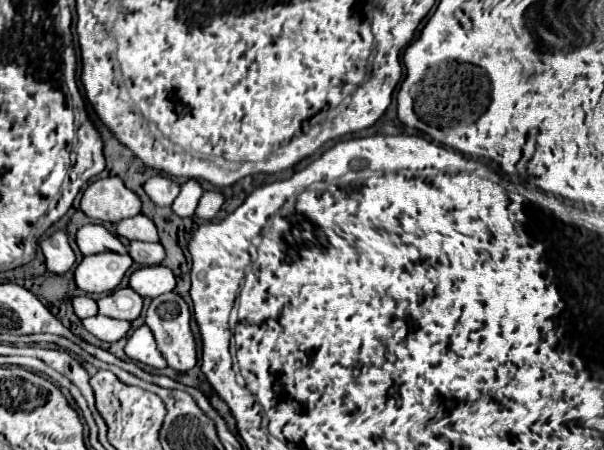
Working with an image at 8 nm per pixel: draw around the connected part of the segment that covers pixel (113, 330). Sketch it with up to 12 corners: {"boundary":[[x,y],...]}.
{"boundary":[[102,317],[82,321],[92,335],[108,343],[130,331],[130,321]]}

